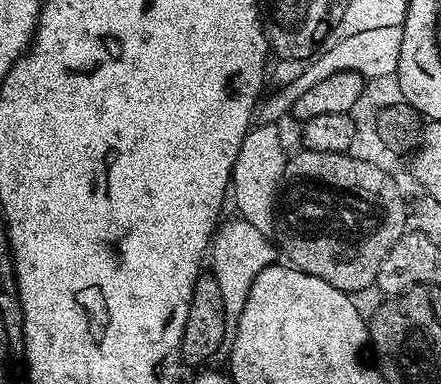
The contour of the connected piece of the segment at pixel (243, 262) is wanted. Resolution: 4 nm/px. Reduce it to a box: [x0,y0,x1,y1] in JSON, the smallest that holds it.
[208,191,276,319]

